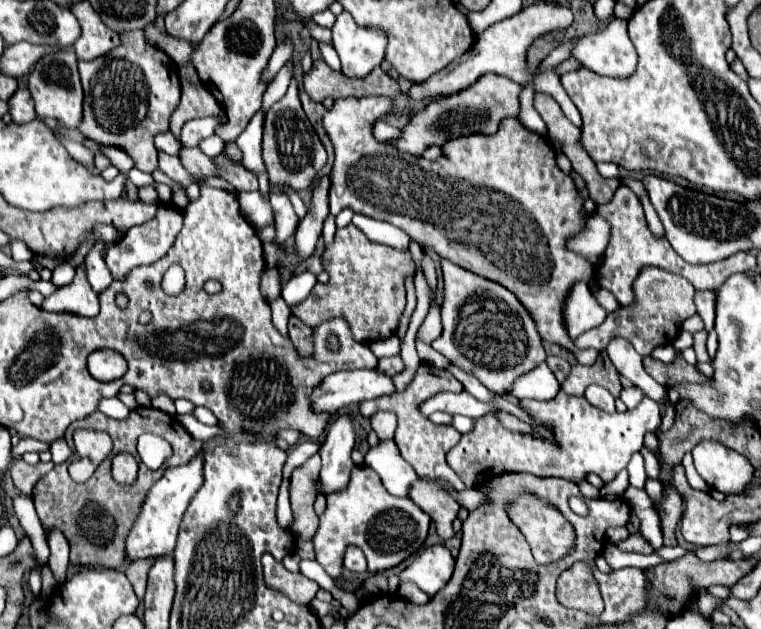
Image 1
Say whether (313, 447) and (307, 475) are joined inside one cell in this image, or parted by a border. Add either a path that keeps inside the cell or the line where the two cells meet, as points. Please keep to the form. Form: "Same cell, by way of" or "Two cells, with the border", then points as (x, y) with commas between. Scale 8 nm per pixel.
Two cells, with the border (290, 480), (291, 475), (295, 469), (303, 466), (313, 455), (318, 454)

